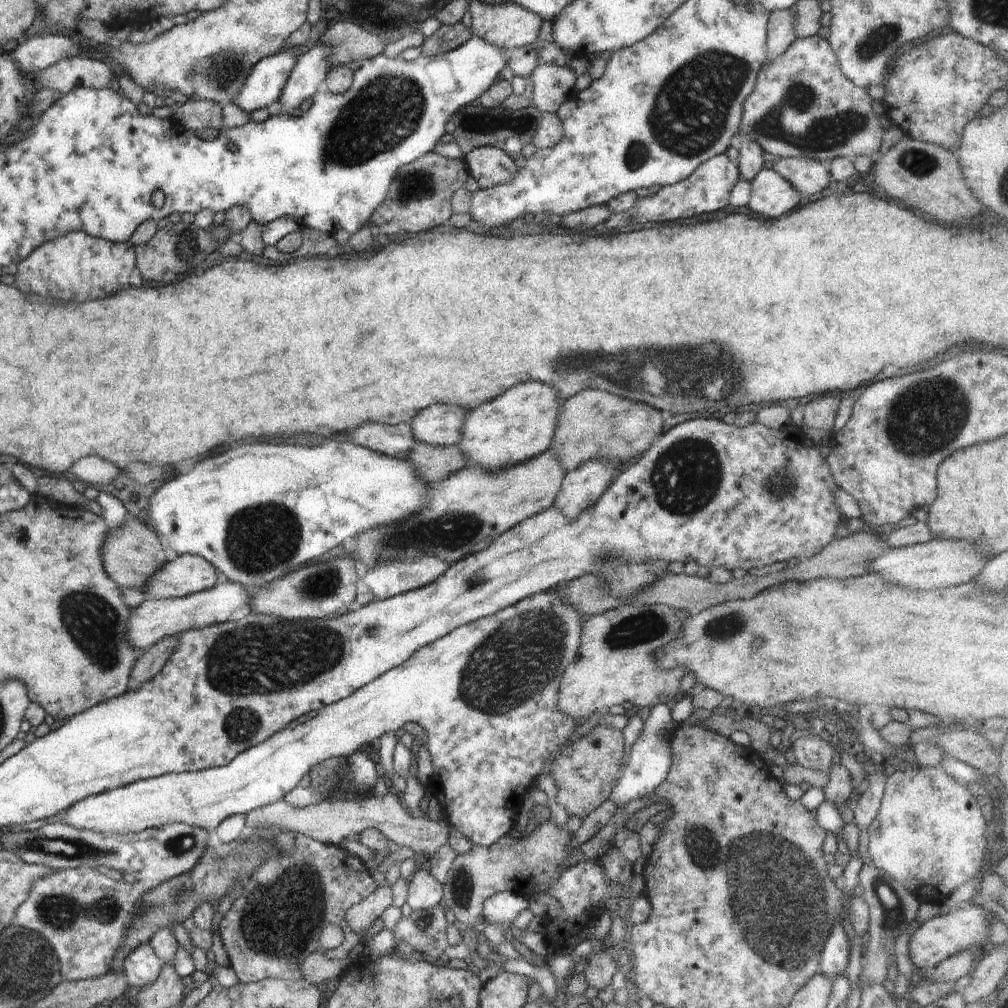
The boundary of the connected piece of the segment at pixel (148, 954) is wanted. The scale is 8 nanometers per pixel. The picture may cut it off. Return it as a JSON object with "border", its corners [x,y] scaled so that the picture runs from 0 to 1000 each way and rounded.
{"border":[[[148,935],[139,937],[122,953],[122,962],[127,970],[127,979],[141,980],[151,976],[159,968],[163,956],[157,952]]]}

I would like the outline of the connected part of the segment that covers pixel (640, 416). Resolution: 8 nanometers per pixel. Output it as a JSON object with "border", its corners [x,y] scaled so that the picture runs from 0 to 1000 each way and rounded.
{"border":[[[579,386],[560,396],[546,445],[548,448],[552,448],[560,466],[563,467],[573,464],[575,460],[579,460],[583,456],[591,456],[591,454],[601,454],[601,456],[607,456],[618,463],[634,454],[647,442],[647,439],[658,429],[657,423],[659,423],[657,409],[643,400],[627,398],[595,386]]]}

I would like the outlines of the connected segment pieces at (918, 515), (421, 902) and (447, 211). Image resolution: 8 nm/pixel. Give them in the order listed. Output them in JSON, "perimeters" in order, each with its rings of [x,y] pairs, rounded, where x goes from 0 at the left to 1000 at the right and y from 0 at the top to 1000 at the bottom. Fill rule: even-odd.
{"perimeters":[[[[913,503],[905,508],[902,518],[896,519],[893,524],[883,528],[878,538],[881,544],[895,544],[901,541],[918,539],[925,535],[927,535],[927,532],[921,524],[921,505]]],[[[415,859],[410,867],[405,881],[403,897],[409,903],[423,903],[431,901],[438,895],[440,889],[438,877],[427,865]]],[[[426,151],[407,163],[397,165],[387,179],[385,192],[379,202],[369,210],[366,224],[368,228],[377,228],[389,235],[394,230],[425,229],[434,224],[443,225],[449,212],[447,207],[448,193],[460,187],[466,173],[460,156],[445,158],[434,152]]]]}

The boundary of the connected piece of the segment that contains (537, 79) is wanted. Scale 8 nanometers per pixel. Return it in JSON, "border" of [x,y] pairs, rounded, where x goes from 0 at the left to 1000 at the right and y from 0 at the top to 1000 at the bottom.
{"border":[[[534,64],[527,71],[527,103],[538,112],[550,113],[570,90],[571,77],[564,65]]]}

